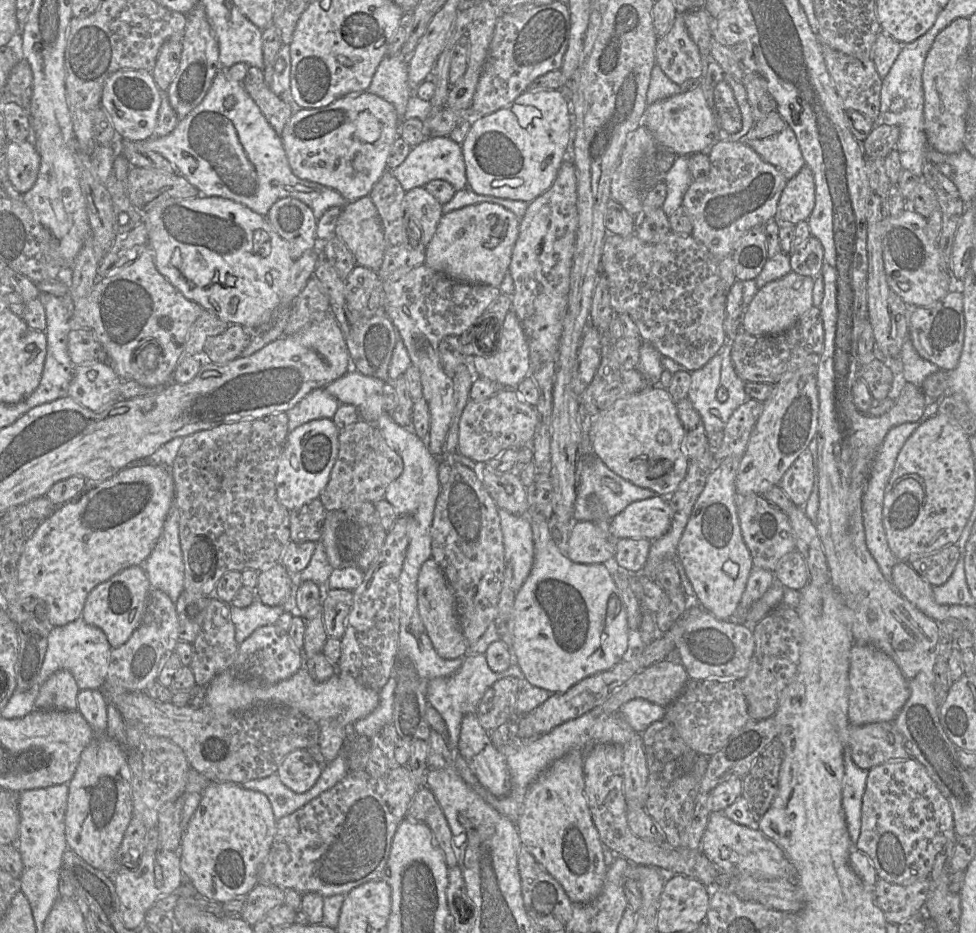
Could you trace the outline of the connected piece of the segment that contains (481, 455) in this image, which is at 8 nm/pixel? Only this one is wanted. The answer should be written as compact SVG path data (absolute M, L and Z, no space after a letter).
M501 388L483 401L468 401L459 421L458 452L477 464L485 464L508 449L528 446L536 424L535 408L524 402L516 389Z

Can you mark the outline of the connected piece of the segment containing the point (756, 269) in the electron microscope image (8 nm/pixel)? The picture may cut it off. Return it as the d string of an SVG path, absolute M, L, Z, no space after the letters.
M755 226L747 231L731 257L737 280L755 280L768 260L764 226Z

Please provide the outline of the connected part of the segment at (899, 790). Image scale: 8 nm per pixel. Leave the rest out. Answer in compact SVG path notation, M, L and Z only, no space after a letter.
M910 757L878 765L869 771L863 796L861 834L855 848L869 856L878 878L899 885L929 878L936 856L955 837L952 808L919 761Z

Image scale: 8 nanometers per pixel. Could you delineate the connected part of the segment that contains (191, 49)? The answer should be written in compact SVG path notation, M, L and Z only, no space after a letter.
M199 3L186 14L180 65L169 88L164 92L179 119L186 117L203 101L221 68L217 38L203 6Z

